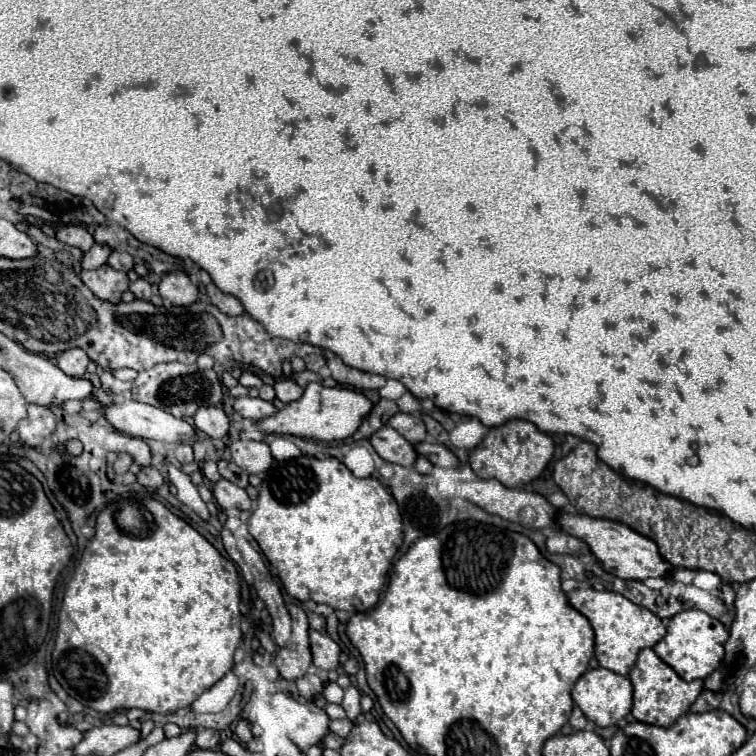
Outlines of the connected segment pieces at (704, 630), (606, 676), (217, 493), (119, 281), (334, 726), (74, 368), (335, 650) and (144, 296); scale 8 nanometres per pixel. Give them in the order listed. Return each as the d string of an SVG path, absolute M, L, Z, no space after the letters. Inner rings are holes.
M691 608L691 610L681 610L679 614L675 614L669 620L667 634L653 646L653 650L683 680L693 680L693 678L705 678L707 674L711 674L717 668L717 664L723 656L725 640L727 640L727 630L721 622L713 620L703 610Z
M595 668L585 672L575 682L571 690L571 698L581 708L581 712L597 726L613 726L631 710L631 682L625 676L615 674L607 668Z
M219 478L213 484L213 496L215 502L227 510L227 508L239 508L239 510L251 510L251 500L247 496L247 492L235 484L231 484L229 480Z
M107 264L95 270L81 270L83 284L101 300L119 304L123 292L129 288L129 278L125 272L117 272Z
M331 720L329 722L329 730L335 732L337 736L347 736L351 728L353 728L353 724L349 720Z
M71 348L65 350L59 358L57 358L57 366L73 378L83 378L83 374L87 372L87 364L89 364L89 356L81 350L81 348Z
M309 630L309 650L313 656L313 664L323 670L331 670L337 666L339 660L339 646L327 636L317 630Z
M139 276L139 278L131 284L129 290L131 290L139 300L145 300L145 302L149 302L151 296L153 296L153 288L151 288L151 284L149 284L143 276Z

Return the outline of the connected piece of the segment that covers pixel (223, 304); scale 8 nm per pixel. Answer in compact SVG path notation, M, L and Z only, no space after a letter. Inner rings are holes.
M213 282L205 286L205 292L207 292L209 300L211 300L211 302L221 310L221 312L231 314L231 316L243 314L243 310L245 310L245 308L243 308L241 300L239 300L239 298L235 298L233 294L225 294L225 292L221 292Z

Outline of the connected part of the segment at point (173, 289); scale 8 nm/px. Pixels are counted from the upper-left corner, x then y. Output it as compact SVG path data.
M181 270L165 272L157 284L161 298L177 304L177 306L189 306L197 300L197 288L191 284L189 276Z

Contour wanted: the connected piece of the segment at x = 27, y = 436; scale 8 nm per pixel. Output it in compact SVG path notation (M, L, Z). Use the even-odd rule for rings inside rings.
M29 404L27 416L19 422L17 432L25 446L39 446L43 438L51 436L55 430L55 416L49 408L39 404Z

